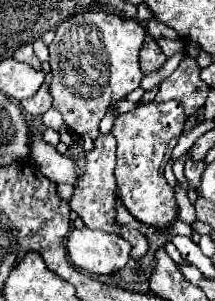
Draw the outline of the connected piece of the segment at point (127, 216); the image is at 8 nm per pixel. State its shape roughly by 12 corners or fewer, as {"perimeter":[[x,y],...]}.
{"perimeter":[[117,198],[117,220],[127,228],[137,228],[143,234],[149,226],[135,220]]}

